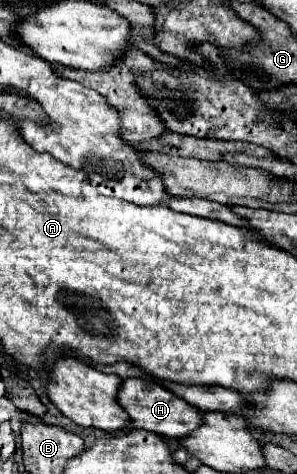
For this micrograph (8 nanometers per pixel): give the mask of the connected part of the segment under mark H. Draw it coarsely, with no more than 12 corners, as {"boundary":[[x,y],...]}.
{"boundary":[[126,378],[132,428],[184,438],[204,412],[158,382]]}

